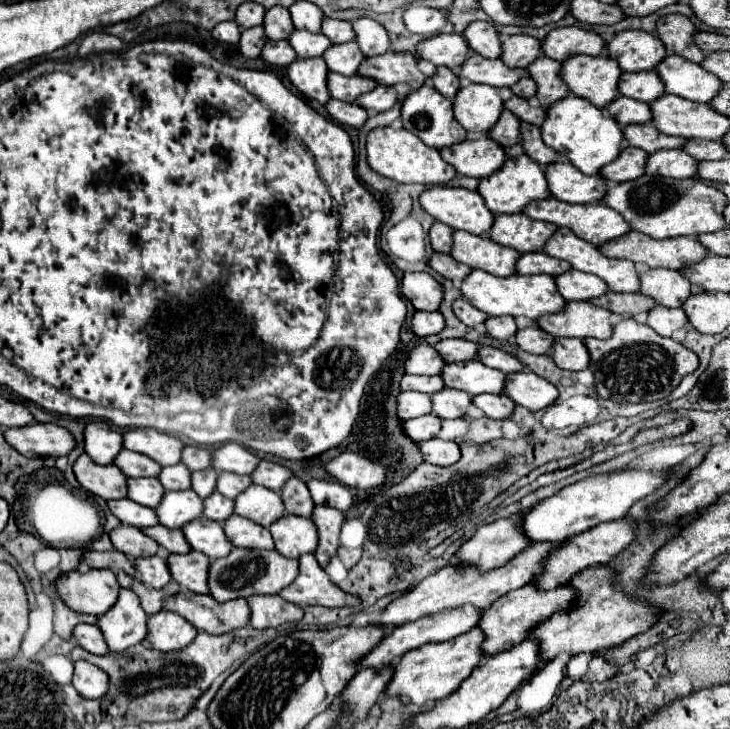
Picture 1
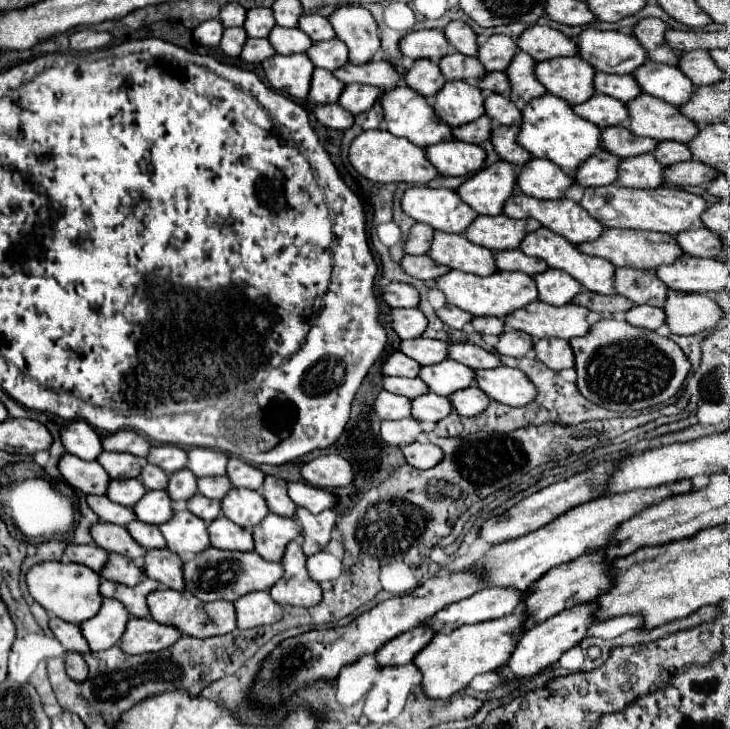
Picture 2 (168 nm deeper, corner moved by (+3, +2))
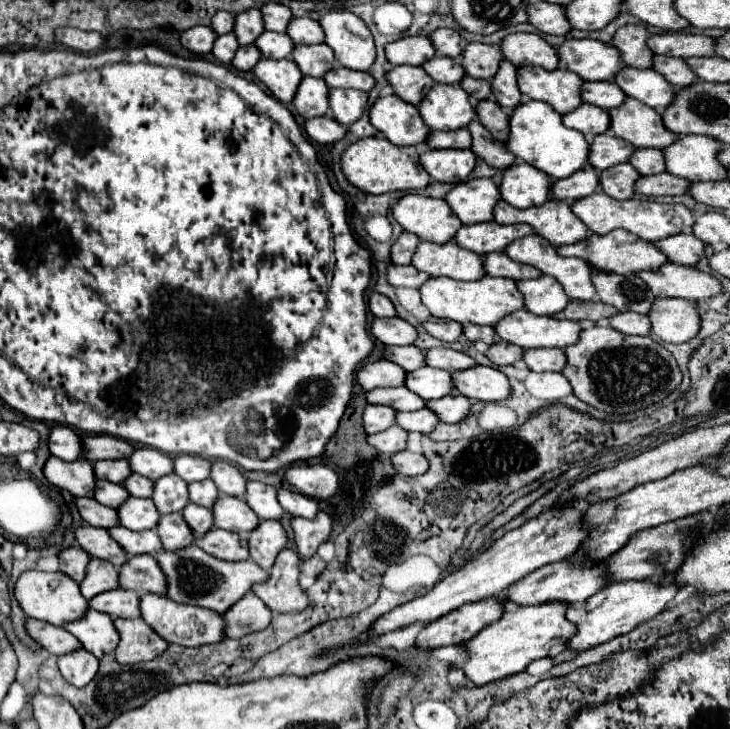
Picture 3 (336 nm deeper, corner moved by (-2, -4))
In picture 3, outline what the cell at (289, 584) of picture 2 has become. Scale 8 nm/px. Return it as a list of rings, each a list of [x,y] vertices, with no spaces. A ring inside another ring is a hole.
[[[283,549],[275,565],[271,567],[269,579],[263,583],[253,585],[253,593],[271,609],[277,613],[293,613],[307,607],[307,595],[299,589],[297,577],[299,577],[301,559],[291,549]]]

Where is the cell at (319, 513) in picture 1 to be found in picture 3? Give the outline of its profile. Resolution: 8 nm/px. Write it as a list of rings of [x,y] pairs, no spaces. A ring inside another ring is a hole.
[[[319,511],[315,515],[315,519],[293,517],[291,529],[293,529],[293,541],[295,541],[299,557],[309,559],[315,555],[317,547],[323,541],[327,541],[327,537],[331,533],[331,517],[323,511]]]

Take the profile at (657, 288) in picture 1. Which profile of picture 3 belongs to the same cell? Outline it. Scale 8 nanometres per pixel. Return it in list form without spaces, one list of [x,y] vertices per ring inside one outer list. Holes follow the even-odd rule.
[[[593,271],[591,283],[597,289],[599,301],[613,305],[617,311],[629,309],[635,313],[647,313],[651,309],[651,301],[655,301],[651,289],[637,275],[623,277],[615,273]]]

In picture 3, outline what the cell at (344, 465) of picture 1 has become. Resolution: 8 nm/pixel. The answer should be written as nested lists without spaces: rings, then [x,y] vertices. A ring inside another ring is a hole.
[[[293,465],[283,477],[295,491],[313,499],[329,499],[339,487],[335,471],[327,465]]]

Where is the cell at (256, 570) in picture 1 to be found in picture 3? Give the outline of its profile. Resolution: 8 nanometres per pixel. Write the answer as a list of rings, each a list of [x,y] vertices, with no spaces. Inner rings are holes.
[[[189,545],[189,547],[183,547],[179,551],[163,551],[155,559],[157,559],[157,565],[161,567],[161,571],[165,573],[169,599],[173,599],[177,603],[199,605],[199,607],[211,609],[215,613],[227,611],[247,591],[251,591],[251,585],[263,583],[263,579],[267,579],[267,575],[269,575],[251,559],[237,561],[237,563],[221,561],[217,557],[207,555],[197,545]]]

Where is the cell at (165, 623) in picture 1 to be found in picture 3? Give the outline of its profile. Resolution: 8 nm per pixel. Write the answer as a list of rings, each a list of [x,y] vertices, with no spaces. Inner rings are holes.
[[[113,619],[113,625],[121,637],[115,649],[115,661],[119,665],[151,661],[167,649],[167,643],[159,639],[143,619]]]

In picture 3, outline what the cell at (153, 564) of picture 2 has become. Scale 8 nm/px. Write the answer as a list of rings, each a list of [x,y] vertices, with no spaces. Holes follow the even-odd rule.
[[[153,555],[129,557],[119,569],[119,587],[133,589],[139,593],[165,595],[167,583],[163,583],[163,571],[155,563]]]

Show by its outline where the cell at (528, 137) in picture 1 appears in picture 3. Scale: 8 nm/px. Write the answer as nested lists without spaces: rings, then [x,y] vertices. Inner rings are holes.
[[[473,119],[469,125],[467,125],[469,133],[471,133],[471,139],[473,139],[473,145],[471,145],[471,151],[483,159],[489,167],[495,167],[495,169],[505,169],[507,165],[511,167],[515,163],[515,157],[509,153],[509,151],[503,151],[503,143],[491,139],[491,133],[485,131],[485,127]]]

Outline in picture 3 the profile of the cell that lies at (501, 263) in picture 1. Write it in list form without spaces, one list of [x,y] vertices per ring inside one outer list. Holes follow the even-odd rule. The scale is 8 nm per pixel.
[[[421,241],[411,257],[411,265],[417,269],[417,271],[423,271],[431,277],[449,277],[449,279],[457,279],[457,281],[477,281],[483,277],[483,263],[481,263],[481,257],[475,255],[473,251],[467,251],[463,247],[457,247],[455,243],[443,243],[443,245],[437,245],[437,243],[427,243],[427,241]]]

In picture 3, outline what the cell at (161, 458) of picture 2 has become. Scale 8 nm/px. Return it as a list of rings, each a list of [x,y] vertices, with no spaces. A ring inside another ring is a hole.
[[[135,449],[127,461],[129,461],[129,467],[133,473],[139,473],[151,481],[155,481],[167,473],[173,473],[171,471],[171,457],[163,455],[161,451]]]

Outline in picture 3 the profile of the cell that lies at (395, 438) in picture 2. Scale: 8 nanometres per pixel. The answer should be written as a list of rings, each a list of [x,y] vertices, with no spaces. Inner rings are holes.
[[[389,427],[387,431],[369,435],[367,443],[383,455],[393,455],[393,453],[399,453],[405,449],[405,439],[407,439],[407,431],[403,431],[399,427]]]

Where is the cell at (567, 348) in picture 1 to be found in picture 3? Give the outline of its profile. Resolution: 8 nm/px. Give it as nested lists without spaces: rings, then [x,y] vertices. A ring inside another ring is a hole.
[[[527,349],[523,353],[523,361],[529,371],[561,371],[567,357],[561,349]]]

